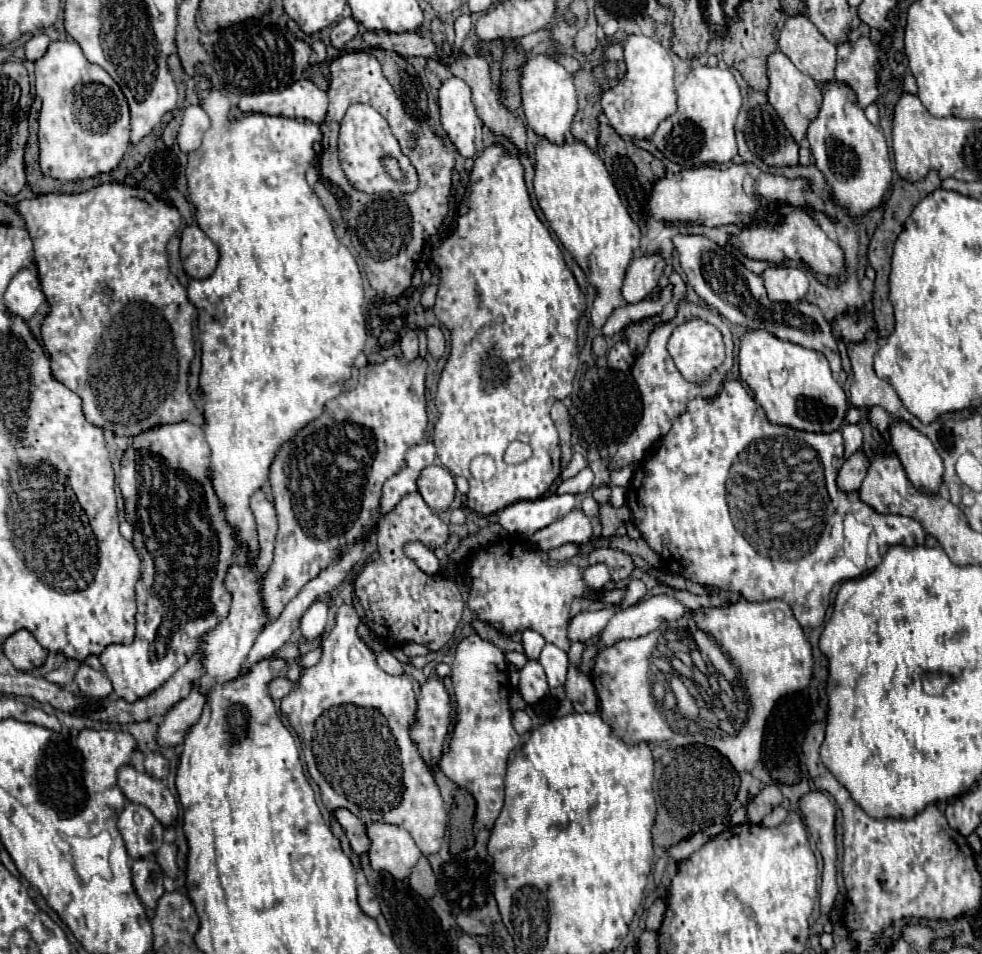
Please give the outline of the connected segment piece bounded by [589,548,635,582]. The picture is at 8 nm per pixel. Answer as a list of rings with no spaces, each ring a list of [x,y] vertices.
[[[599,548],[599,550],[591,552],[589,554],[589,564],[595,564],[595,562],[607,564],[609,570],[611,570],[611,578],[615,582],[629,578],[629,574],[635,570],[633,558],[627,552],[613,550],[613,548]]]

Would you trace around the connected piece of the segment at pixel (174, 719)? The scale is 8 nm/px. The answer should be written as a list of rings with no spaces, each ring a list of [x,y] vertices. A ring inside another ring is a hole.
[[[193,688],[187,698],[179,700],[161,720],[157,730],[157,742],[161,746],[177,746],[185,740],[187,730],[199,720],[205,704],[205,696]]]

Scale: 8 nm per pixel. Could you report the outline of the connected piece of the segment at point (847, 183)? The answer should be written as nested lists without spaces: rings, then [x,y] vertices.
[[[837,80],[823,84],[823,106],[819,116],[809,124],[807,140],[815,166],[823,172],[831,186],[831,198],[857,220],[877,208],[891,186],[891,160],[883,134],[865,118],[865,112],[855,104],[855,94]]]

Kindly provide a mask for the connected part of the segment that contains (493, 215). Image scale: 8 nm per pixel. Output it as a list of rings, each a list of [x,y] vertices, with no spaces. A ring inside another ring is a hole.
[[[501,144],[487,146],[485,152],[475,158],[469,182],[469,212],[459,218],[455,232],[431,254],[431,260],[441,270],[433,312],[451,332],[451,354],[441,372],[435,396],[439,420],[435,424],[433,442],[443,466],[455,476],[469,480],[467,506],[481,516],[489,516],[517,500],[541,498],[561,472],[559,436],[549,410],[555,400],[563,400],[571,394],[579,364],[577,324],[585,314],[585,296],[573,272],[565,266],[559,246],[531,206],[525,186],[525,168],[517,154],[505,152]],[[513,440],[529,442],[533,456],[509,466],[503,462],[503,454]],[[551,450],[557,450],[557,458]],[[481,454],[491,456],[497,466],[495,476],[485,482],[475,480],[469,472],[471,460]]]

